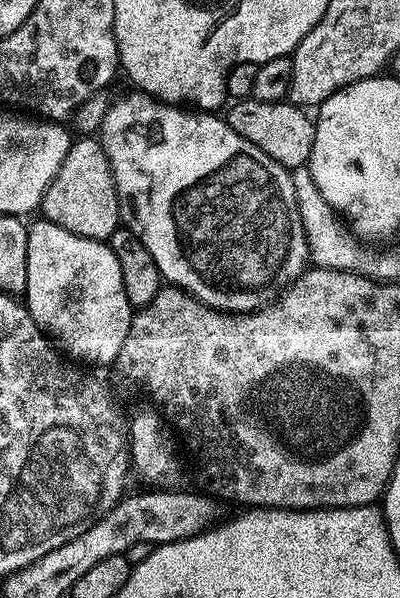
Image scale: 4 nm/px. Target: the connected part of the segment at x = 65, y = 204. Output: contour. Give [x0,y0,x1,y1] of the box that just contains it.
[41,135,121,241]

